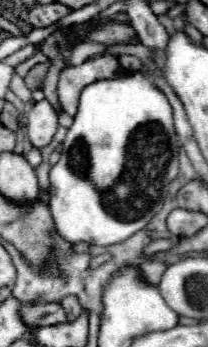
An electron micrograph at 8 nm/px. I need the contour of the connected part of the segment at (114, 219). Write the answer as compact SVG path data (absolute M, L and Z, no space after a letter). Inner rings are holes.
M135 72L117 80L99 80L83 88L75 122L69 128L59 162L51 168L49 210L57 234L71 242L87 242L97 246L119 244L143 230L149 220L161 210L169 194L169 184L179 172L177 162L177 134L173 128L171 104L165 94L155 88L151 78Z

